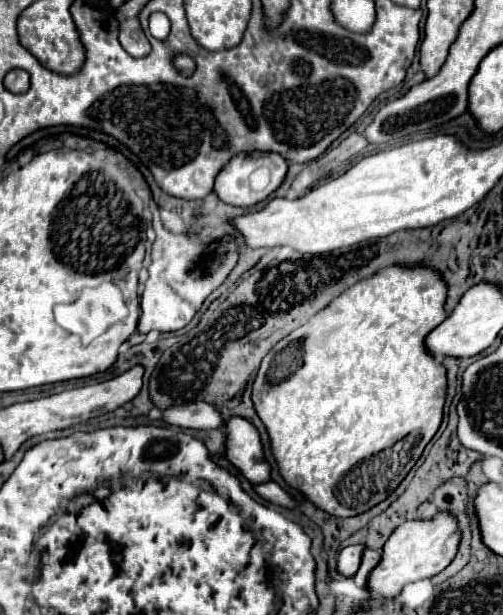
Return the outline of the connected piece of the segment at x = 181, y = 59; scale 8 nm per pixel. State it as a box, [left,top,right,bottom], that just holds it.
[173,54,193,72]

